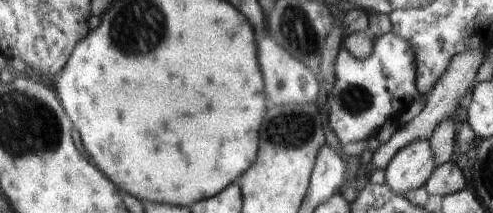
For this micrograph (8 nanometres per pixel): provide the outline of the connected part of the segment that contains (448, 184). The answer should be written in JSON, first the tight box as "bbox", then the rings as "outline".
{"bbox":[424,161,466,195],"outline":[[[451,161],[439,165],[431,173],[429,183],[424,187],[429,195],[453,195],[466,189],[466,180],[461,169]]]}

